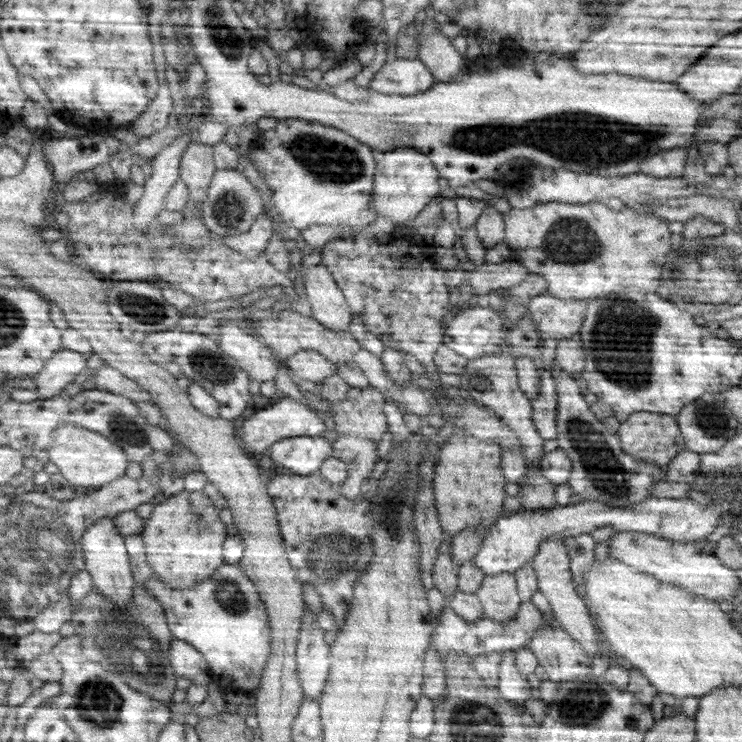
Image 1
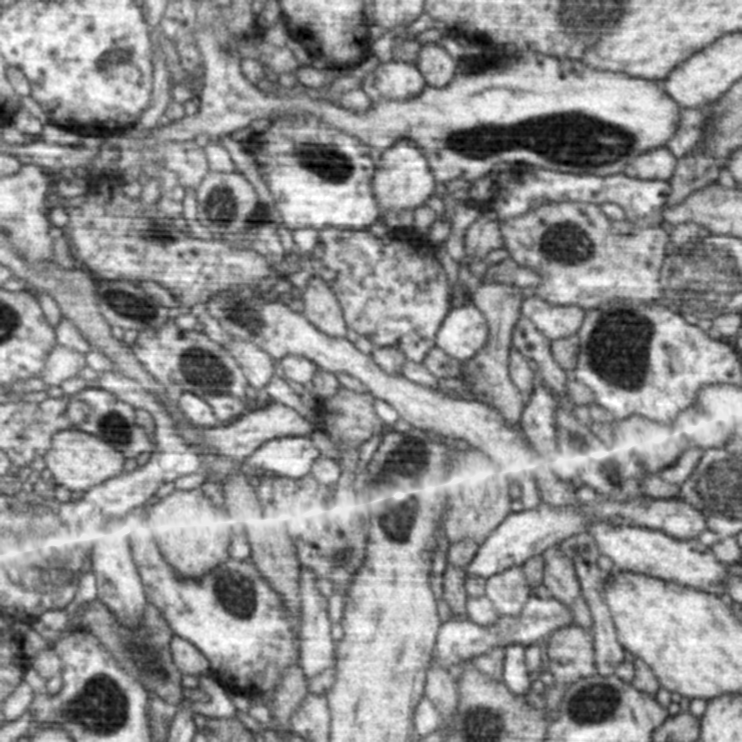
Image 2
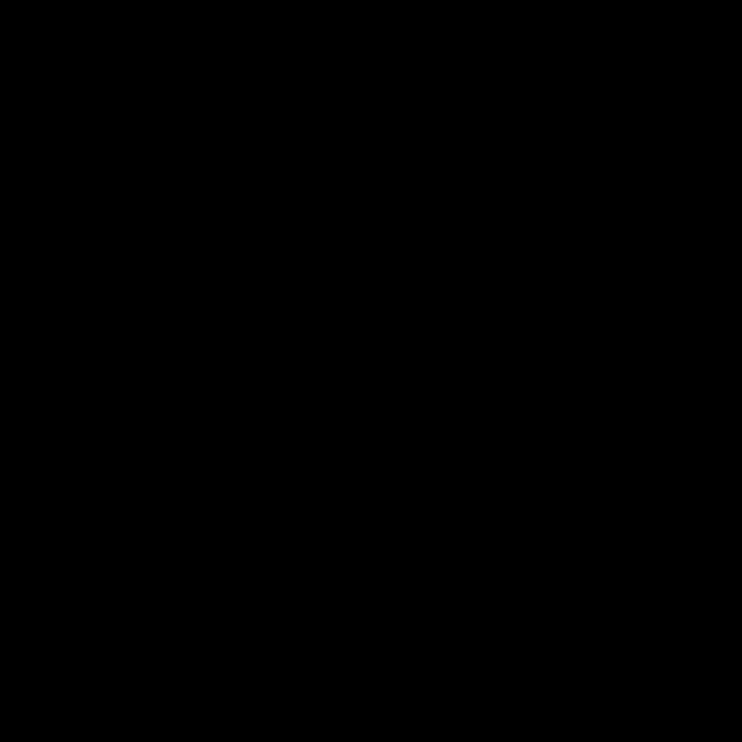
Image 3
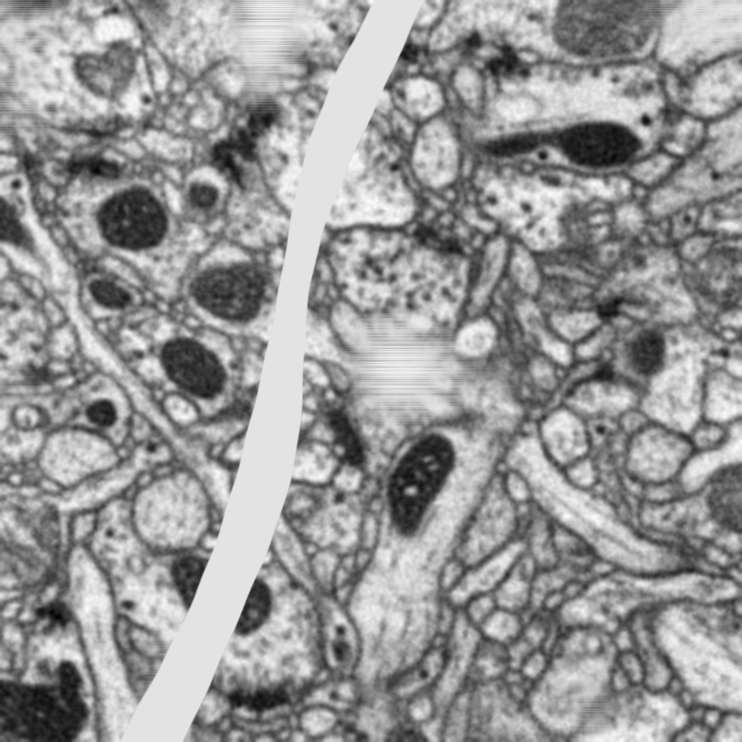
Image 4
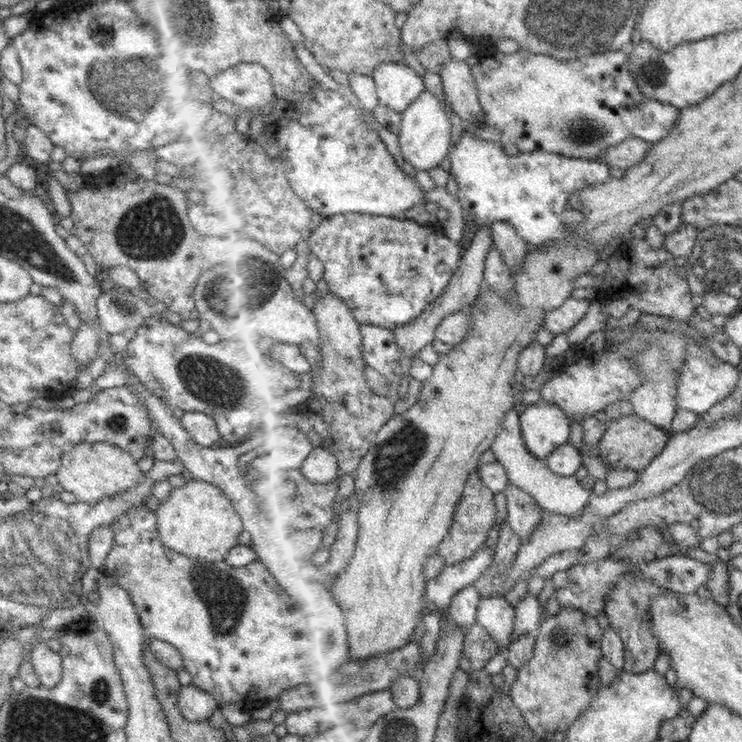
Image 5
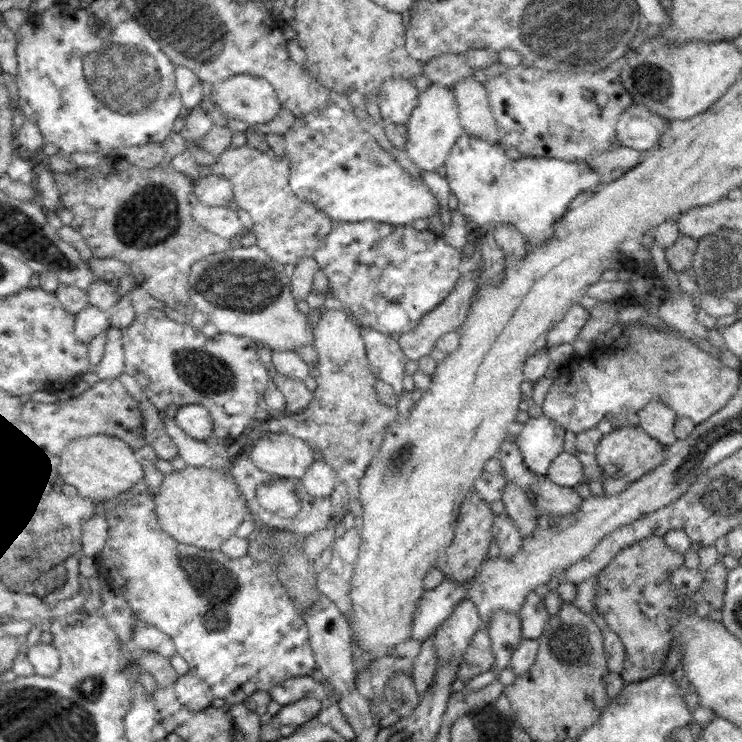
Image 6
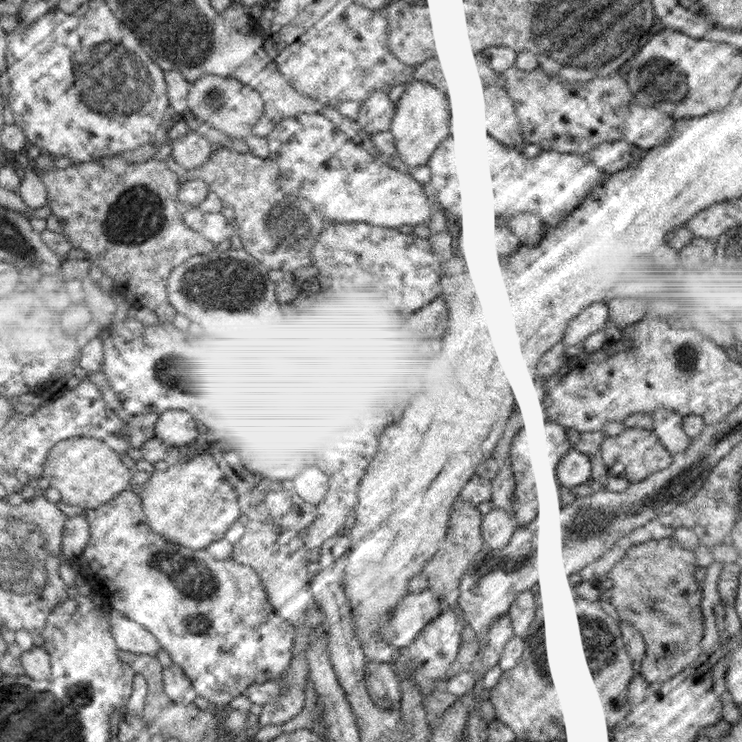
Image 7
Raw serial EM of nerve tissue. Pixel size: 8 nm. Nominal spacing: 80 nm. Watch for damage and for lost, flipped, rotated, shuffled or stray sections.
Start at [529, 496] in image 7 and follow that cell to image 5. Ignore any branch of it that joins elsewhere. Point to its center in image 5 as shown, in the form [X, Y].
[544, 427]

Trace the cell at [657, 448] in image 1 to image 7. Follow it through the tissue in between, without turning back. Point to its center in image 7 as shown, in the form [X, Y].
[634, 453]

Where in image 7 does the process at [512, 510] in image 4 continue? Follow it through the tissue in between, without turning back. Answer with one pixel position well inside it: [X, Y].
[463, 542]

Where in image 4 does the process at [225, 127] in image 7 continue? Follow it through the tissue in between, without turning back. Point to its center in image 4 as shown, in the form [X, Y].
[229, 76]

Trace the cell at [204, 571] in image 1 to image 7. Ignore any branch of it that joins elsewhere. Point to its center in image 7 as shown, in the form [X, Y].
[190, 503]

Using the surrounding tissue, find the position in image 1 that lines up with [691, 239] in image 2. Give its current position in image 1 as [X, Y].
[697, 238]

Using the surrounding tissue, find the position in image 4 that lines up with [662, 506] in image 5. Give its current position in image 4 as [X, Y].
[683, 521]

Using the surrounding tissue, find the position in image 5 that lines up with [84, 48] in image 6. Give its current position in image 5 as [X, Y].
[86, 56]

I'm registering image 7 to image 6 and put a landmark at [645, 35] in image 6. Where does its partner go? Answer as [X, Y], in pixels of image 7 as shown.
[660, 33]

